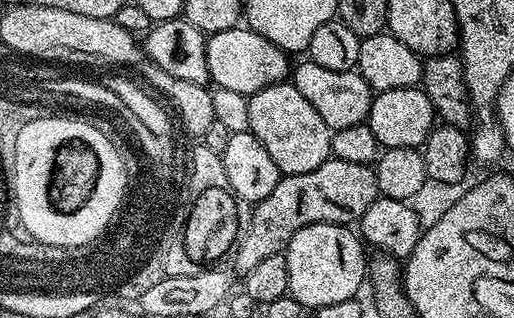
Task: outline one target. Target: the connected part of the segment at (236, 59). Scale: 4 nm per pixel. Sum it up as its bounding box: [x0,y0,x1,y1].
[206,25,291,97]

